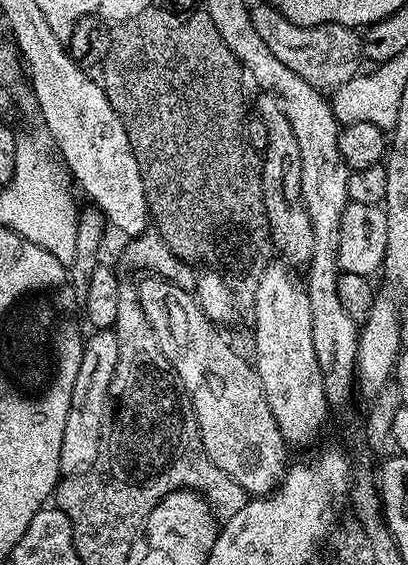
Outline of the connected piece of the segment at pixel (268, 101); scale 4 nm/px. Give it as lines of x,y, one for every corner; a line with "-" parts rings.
261,92
256,101
255,116
266,127
266,143
268,146
262,151
260,167
260,182
262,183
262,199
268,220
268,235
273,250
277,249
279,256
293,266
307,266
312,257
314,239
310,215
304,210
304,203
300,199
300,184
302,183
302,155
298,151
298,139
294,139
294,127
290,127
290,119
282,111
280,101
272,93

